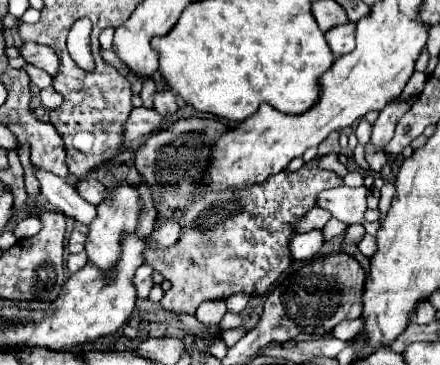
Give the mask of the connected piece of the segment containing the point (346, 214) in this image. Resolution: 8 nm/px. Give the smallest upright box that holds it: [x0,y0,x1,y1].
[317,186,380,235]

